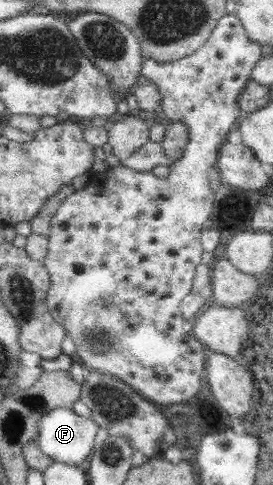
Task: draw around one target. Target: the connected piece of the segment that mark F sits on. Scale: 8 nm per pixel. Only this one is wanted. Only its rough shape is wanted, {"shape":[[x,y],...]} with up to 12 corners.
{"shape":[[73,408],[38,420],[36,443],[54,462],[82,466],[100,426]]}

